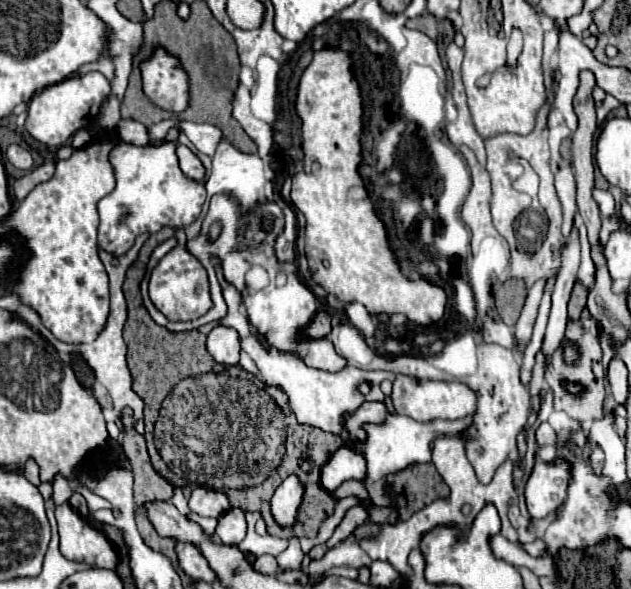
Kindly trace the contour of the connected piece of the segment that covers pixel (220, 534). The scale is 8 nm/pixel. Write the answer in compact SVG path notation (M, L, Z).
M230 509L224 517L218 519L218 527L214 533L226 545L238 545L246 537L246 519L242 509Z

